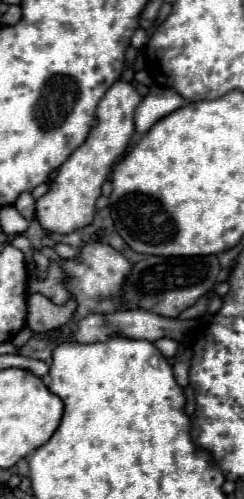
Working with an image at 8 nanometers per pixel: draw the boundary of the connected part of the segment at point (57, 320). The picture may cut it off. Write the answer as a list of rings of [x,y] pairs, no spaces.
[[[33,293],[33,295],[29,295],[27,327],[33,333],[45,333],[45,331],[57,329],[71,319],[75,307],[77,307],[75,301],[69,301],[67,305],[55,305],[45,295]]]

